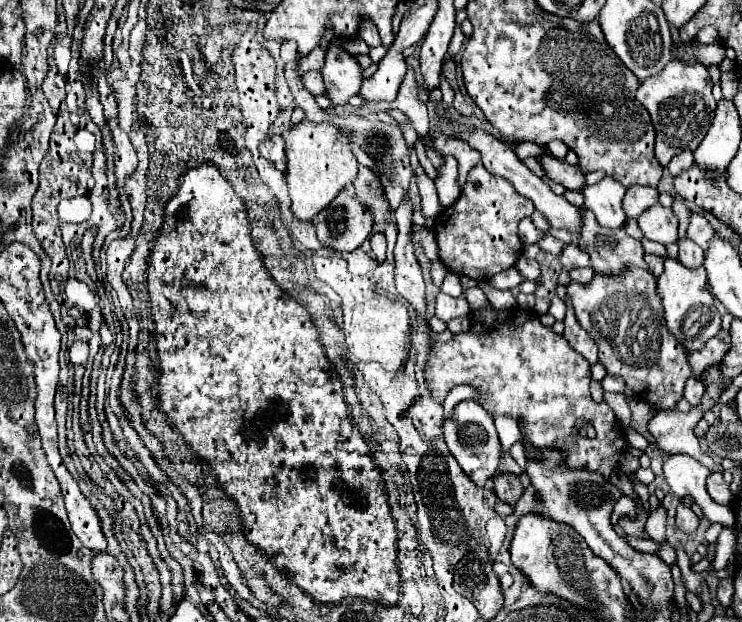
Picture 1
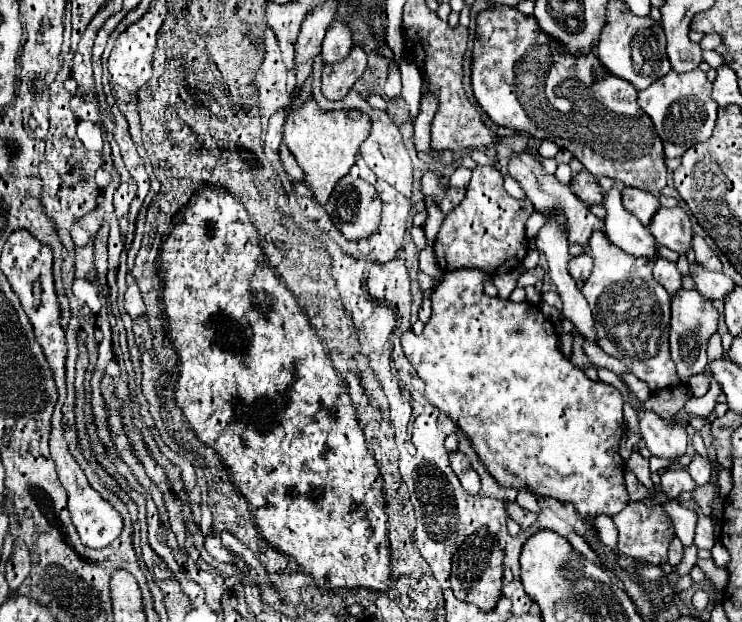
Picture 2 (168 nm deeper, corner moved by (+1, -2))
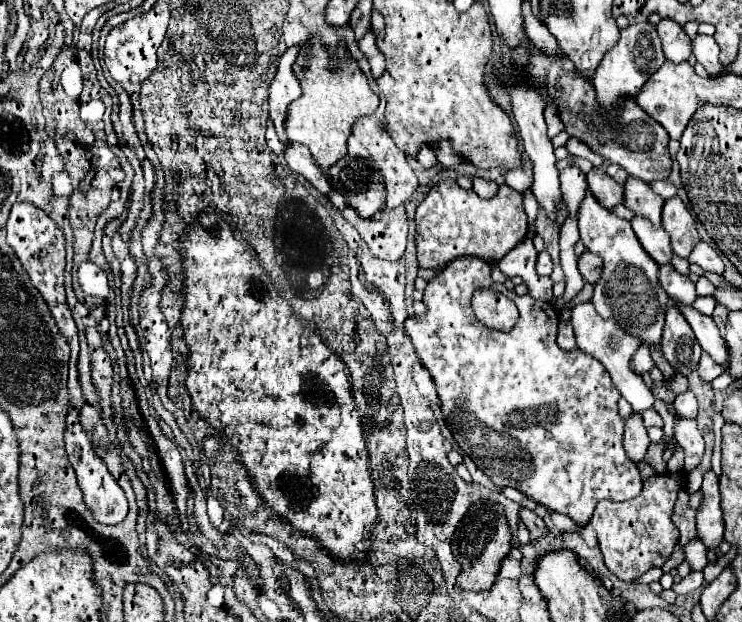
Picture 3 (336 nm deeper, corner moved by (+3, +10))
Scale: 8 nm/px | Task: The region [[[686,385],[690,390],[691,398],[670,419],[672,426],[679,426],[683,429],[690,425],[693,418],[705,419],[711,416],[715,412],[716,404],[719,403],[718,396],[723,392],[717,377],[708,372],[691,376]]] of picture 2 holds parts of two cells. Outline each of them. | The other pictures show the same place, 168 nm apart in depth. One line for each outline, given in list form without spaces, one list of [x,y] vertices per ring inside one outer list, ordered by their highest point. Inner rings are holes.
[[[708,372],[691,376],[687,380],[687,388],[689,388],[691,397],[701,397],[706,394],[707,389],[710,389],[711,374]]]
[[[711,375],[710,389],[701,397],[691,397],[685,402],[682,409],[671,417],[672,426],[679,426],[683,429],[690,425],[693,418],[708,418],[713,414],[718,404],[718,396],[722,394],[722,386],[718,383],[717,377]]]

